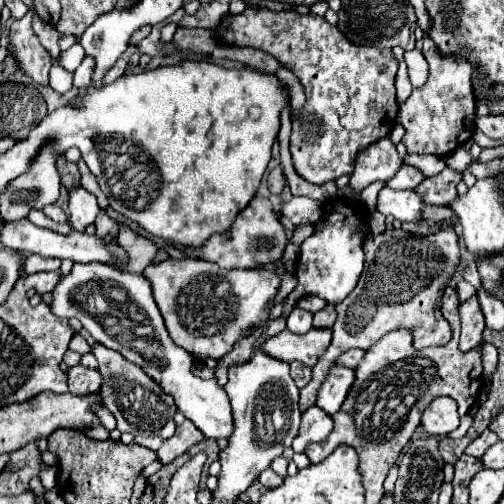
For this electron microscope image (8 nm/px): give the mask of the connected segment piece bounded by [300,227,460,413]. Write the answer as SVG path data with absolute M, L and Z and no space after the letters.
M442 227L440 231L424 237L410 235L402 229L384 231L376 237L368 235L364 239L364 255L364 271L356 287L344 301L336 305L338 319L332 327L332 343L312 367L312 381L300 389L302 413L316 403L318 387L324 383L334 361L348 349L360 347L366 351L386 333L400 327L412 331L416 349L446 345L450 341L452 331L440 313L440 287L444 291L460 259L460 247L454 229Z

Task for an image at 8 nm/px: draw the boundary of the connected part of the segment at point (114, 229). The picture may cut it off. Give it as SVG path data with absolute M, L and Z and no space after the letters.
M100 213L98 217L96 217L96 235L100 235L100 237L116 237L118 235L118 223L112 219L112 217L108 217L106 213Z

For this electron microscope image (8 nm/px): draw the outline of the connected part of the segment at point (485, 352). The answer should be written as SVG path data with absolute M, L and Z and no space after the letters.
M484 343L484 345L482 345L482 383L484 383L483 375L487 382L490 380L490 376L495 371L497 363L498 351L496 351L490 343Z

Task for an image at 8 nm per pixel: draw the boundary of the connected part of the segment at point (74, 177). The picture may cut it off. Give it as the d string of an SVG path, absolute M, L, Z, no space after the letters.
M64 155L60 157L60 181L62 185L70 191L70 187L78 187L80 185L80 171L78 171L78 165L68 161Z

